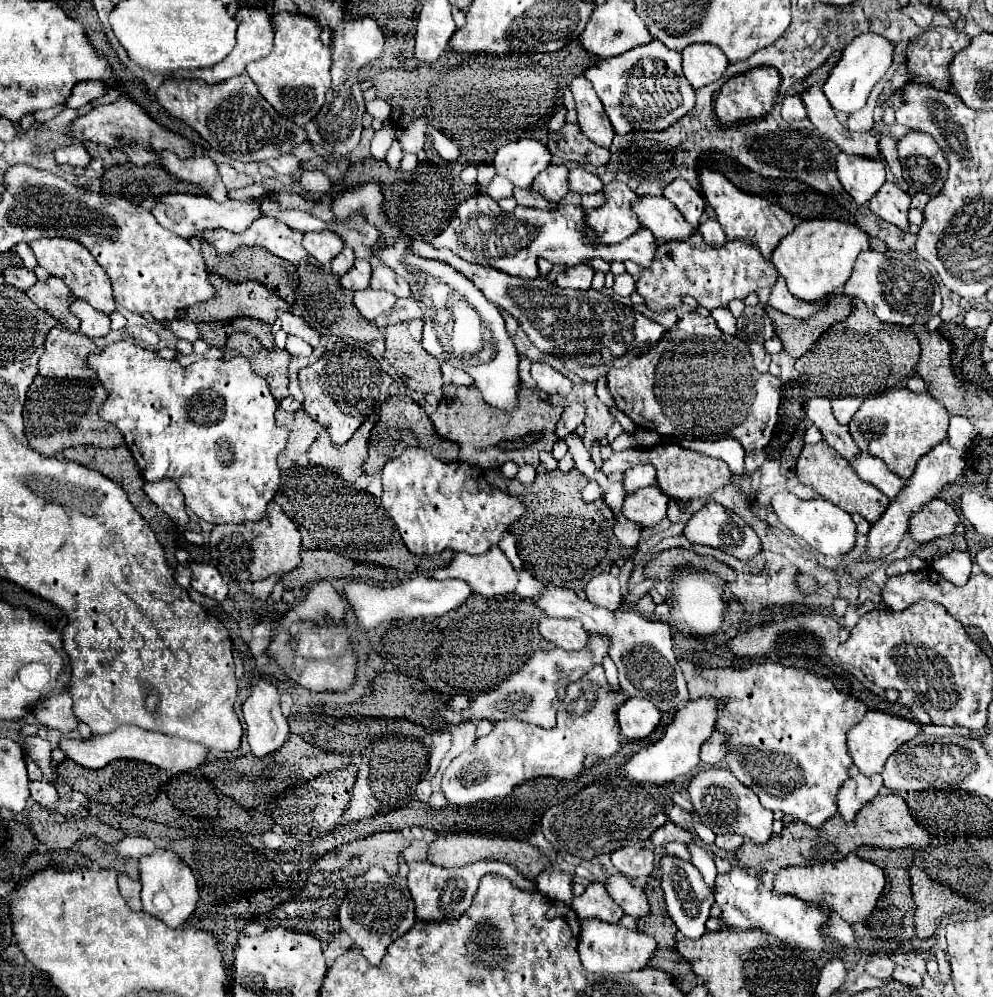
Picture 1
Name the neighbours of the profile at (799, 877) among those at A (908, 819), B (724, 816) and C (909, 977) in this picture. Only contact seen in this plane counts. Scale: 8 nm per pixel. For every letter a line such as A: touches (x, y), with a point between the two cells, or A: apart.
A: touches (815, 864)
B: apart
C: apart

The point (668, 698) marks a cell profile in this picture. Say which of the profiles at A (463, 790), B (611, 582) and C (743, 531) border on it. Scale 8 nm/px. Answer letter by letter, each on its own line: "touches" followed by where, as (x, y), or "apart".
A: touches (624, 692)
B: touches (601, 606)
C: apart

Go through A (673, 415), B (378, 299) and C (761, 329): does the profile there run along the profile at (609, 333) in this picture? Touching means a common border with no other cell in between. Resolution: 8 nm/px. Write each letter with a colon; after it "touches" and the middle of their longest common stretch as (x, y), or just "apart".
A: touches (635, 357)
B: apart
C: apart

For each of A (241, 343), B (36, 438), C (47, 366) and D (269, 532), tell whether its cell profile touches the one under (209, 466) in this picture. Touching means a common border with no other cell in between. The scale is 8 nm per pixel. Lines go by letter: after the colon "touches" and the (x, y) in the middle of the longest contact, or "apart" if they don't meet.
A: touches (260, 376)
B: touches (102, 405)
C: touches (89, 364)
D: touches (247, 521)

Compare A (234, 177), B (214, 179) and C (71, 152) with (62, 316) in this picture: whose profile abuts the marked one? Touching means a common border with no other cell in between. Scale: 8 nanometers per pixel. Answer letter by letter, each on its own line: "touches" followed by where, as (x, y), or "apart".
A: apart
B: apart
C: apart

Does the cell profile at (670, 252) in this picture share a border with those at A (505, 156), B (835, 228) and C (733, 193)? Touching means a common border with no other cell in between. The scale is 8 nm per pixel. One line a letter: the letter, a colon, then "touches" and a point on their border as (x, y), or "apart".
A: apart
B: touches (774, 267)
C: touches (756, 246)

